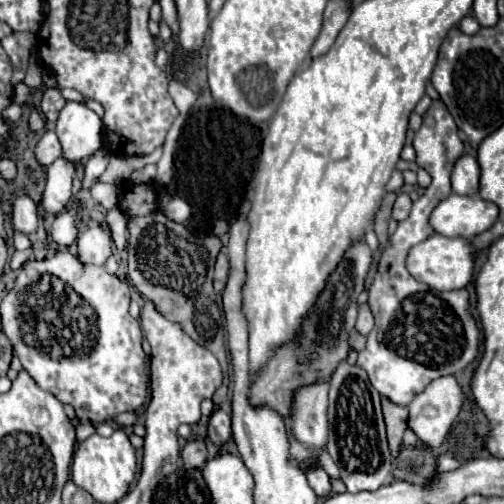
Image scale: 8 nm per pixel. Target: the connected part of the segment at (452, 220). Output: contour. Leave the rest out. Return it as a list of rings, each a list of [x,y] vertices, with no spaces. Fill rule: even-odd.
[[[452,193],[430,215],[430,225],[436,233],[446,237],[472,239],[488,231],[498,217],[500,209],[492,201],[480,197],[460,197]]]

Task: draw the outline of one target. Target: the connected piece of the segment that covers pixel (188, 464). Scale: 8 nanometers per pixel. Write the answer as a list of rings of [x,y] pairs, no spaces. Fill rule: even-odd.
[[[188,441],[182,449],[184,469],[202,469],[206,465],[206,445],[204,441]]]

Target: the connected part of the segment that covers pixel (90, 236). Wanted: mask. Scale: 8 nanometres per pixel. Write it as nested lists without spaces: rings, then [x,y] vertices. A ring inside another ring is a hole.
[[[88,225],[78,235],[78,259],[82,263],[104,265],[112,253],[112,235],[106,225]]]

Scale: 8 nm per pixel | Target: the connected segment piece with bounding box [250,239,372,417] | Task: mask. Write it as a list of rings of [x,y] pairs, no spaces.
[[[364,239],[354,241],[346,249],[340,265],[328,275],[324,289],[316,297],[316,303],[312,305],[310,313],[304,317],[298,337],[274,349],[262,375],[252,385],[250,397],[254,405],[268,405],[276,409],[280,415],[290,417],[292,393],[296,393],[296,389],[304,385],[328,383],[332,379],[336,367],[346,359],[350,349],[348,339],[354,329],[356,313],[358,313],[356,299],[364,291],[364,281],[366,281],[370,263],[372,263],[372,251]]]

